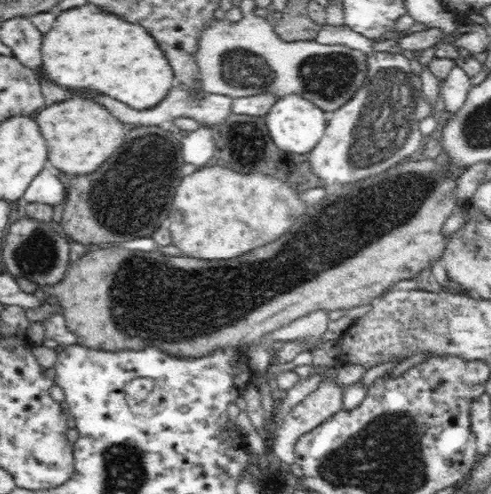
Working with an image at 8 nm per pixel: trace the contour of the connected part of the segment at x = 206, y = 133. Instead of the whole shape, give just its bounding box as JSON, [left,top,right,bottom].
[181,126,216,166]

